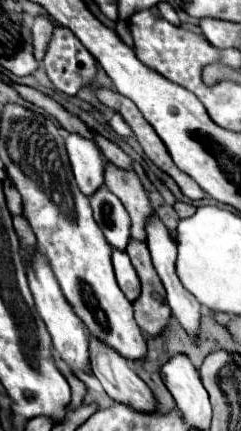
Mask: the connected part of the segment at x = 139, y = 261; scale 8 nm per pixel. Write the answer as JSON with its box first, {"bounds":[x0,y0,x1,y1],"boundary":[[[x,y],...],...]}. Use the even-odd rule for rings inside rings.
{"bounds":[126,237,172,335],"boundary":[[[130,237],[126,253],[130,255],[132,265],[142,283],[140,297],[132,303],[136,323],[146,335],[158,335],[168,325],[168,319],[172,315],[172,311],[164,299],[166,291],[162,287],[162,281],[158,279],[158,273],[154,271],[150,251],[144,241]]]}

